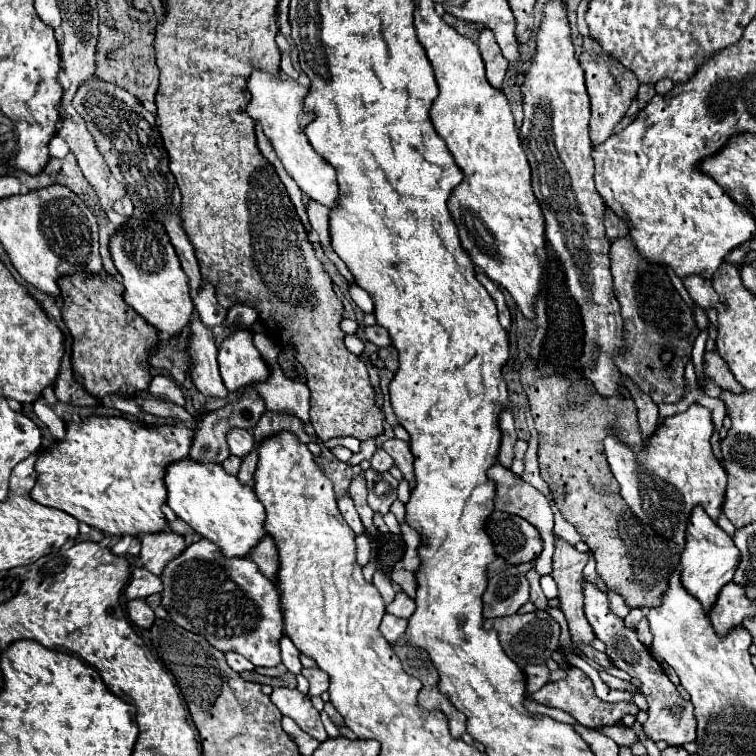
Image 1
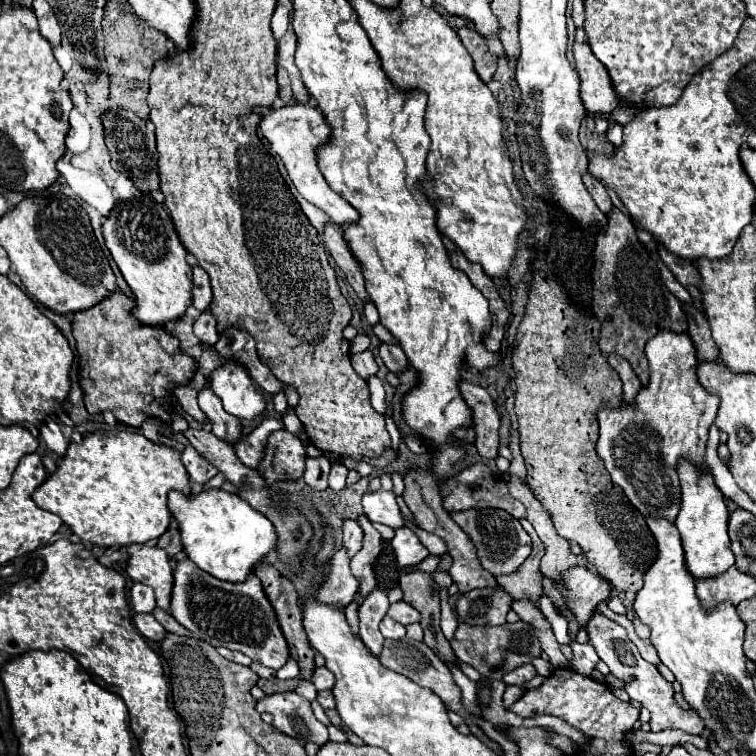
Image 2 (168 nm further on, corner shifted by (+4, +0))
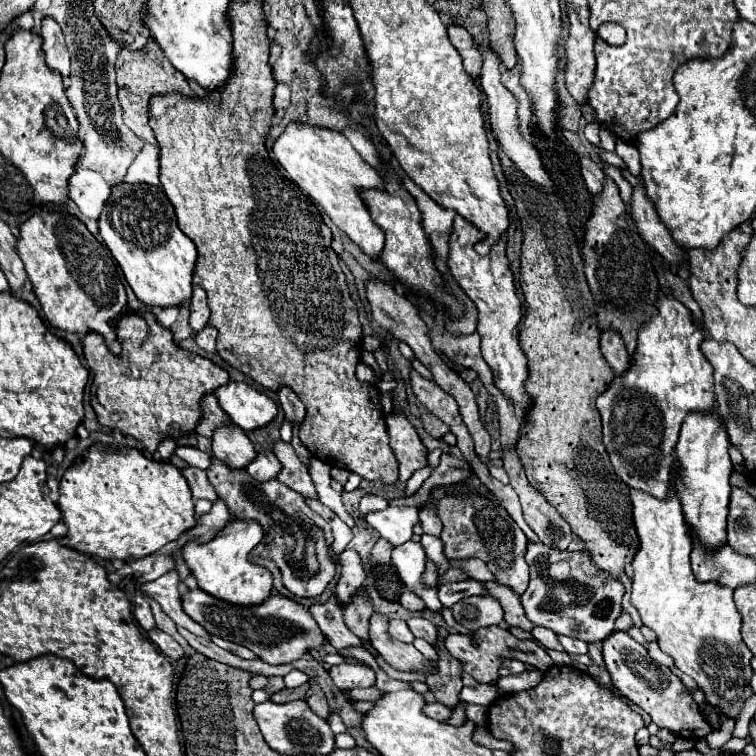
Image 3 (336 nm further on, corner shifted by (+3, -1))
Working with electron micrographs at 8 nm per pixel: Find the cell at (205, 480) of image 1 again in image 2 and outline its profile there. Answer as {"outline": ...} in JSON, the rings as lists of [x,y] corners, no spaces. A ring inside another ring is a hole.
{"outline":[[[210,489],[188,497],[178,491],[170,491],[168,507],[180,523],[186,557],[196,567],[218,577],[220,581],[246,581],[246,577],[276,545],[274,525],[264,515],[254,511],[244,499],[222,489]]]}

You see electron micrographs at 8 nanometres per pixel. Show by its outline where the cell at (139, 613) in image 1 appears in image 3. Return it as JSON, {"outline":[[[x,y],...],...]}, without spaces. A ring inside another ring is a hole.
{"outline":[[[159,628],[149,630],[147,636],[149,636],[149,640],[151,640],[165,656],[169,656],[169,658],[173,658],[173,660],[177,660],[177,658],[181,658],[181,656],[185,654],[183,648],[181,648],[169,634],[165,634],[165,632],[159,630]]]}

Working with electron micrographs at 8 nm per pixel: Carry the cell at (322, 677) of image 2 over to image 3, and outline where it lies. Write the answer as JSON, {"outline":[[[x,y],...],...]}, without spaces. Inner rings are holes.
{"outline":[[[353,664],[331,666],[329,676],[339,690],[375,686],[375,672],[371,668],[363,668],[363,666],[353,666]]]}

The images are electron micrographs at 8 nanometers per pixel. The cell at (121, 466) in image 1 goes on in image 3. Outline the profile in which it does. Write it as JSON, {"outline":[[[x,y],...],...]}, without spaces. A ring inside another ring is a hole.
{"outline":[[[93,444],[83,458],[77,458],[63,474],[59,482],[59,510],[63,514],[63,524],[67,524],[67,536],[63,542],[87,556],[99,558],[143,558],[157,552],[171,540],[177,540],[185,530],[195,526],[193,496],[183,478],[181,470],[169,462],[147,458],[137,448],[109,448],[103,444]]]}

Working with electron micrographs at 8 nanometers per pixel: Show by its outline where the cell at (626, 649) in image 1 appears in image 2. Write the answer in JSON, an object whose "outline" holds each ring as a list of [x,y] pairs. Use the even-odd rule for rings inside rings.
{"outline":[[[596,613],[590,619],[586,631],[588,631],[590,643],[594,645],[598,657],[608,665],[610,673],[624,683],[624,691],[630,695],[630,699],[638,701],[642,707],[646,707],[650,711],[650,715],[652,715],[652,719],[650,719],[652,731],[682,729],[682,731],[692,733],[692,735],[700,735],[702,733],[704,725],[702,725],[702,719],[698,717],[698,713],[694,713],[692,709],[686,711],[686,709],[682,709],[674,701],[674,687],[672,687],[672,683],[668,683],[652,663],[648,663],[648,661],[644,661],[640,657],[636,645],[630,639],[626,639],[626,629],[624,627],[620,627],[614,621],[610,621],[602,613]]]}

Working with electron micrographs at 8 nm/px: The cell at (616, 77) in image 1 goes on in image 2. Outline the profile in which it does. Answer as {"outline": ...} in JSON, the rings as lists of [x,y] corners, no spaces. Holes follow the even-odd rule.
{"outline":[[[582,27],[576,29],[576,41],[572,45],[572,51],[576,71],[580,75],[580,97],[586,111],[614,111],[620,101],[612,89],[604,65],[594,57]]]}

